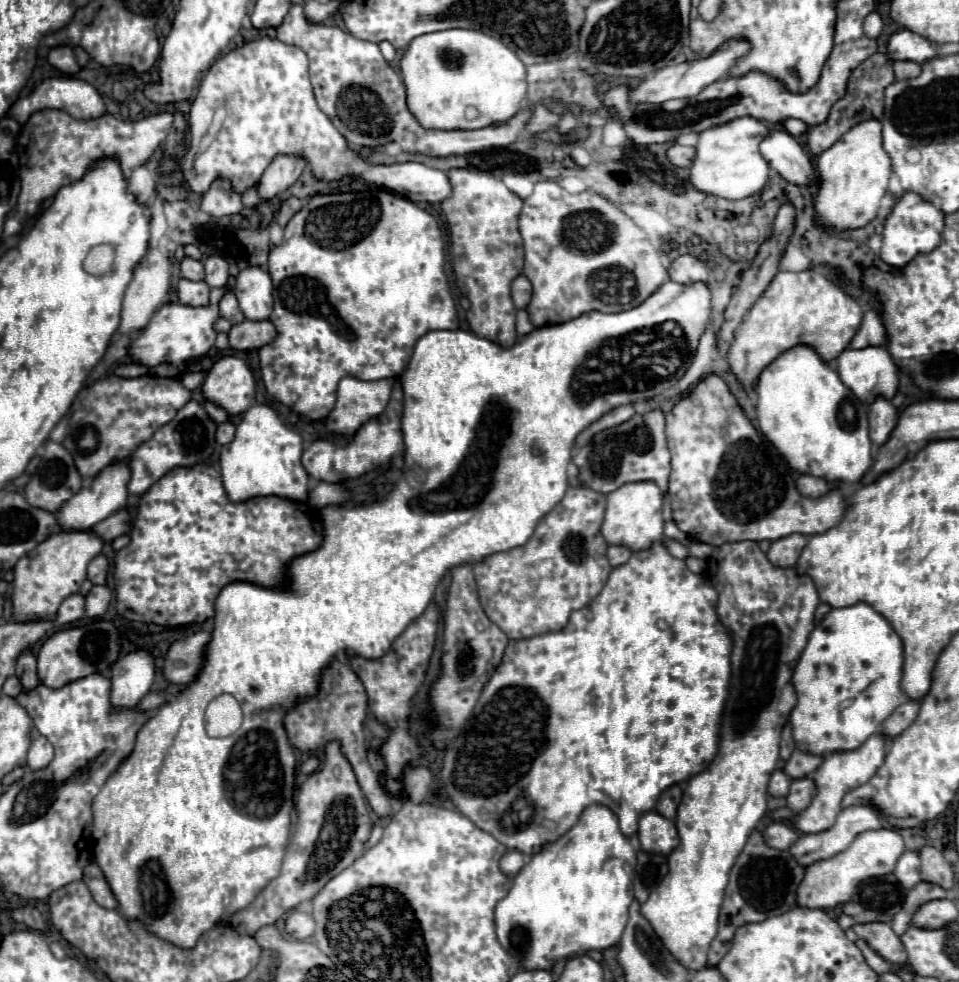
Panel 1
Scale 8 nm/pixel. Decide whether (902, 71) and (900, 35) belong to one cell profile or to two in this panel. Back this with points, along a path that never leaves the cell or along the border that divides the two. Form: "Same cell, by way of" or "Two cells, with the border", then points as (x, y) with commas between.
Two cells, with the border (892, 61), (912, 60), (913, 62), (917, 62), (917, 64), (921, 65)

